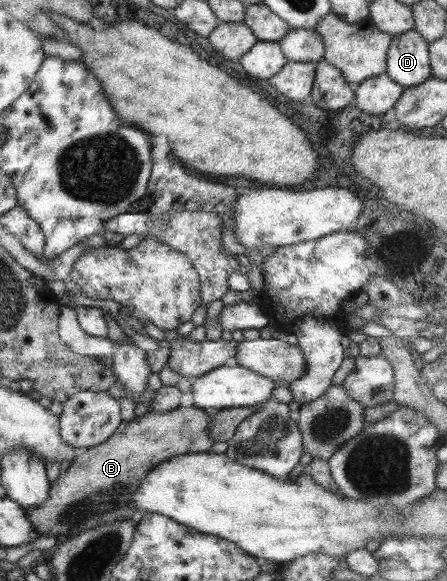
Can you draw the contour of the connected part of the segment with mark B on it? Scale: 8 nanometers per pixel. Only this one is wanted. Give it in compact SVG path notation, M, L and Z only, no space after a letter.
M195 406L177 407L163 412L147 412L144 415L121 421L111 437L105 442L86 450L79 451L69 463L65 472L59 473L56 480L50 482L47 498L38 505L27 507L24 510L25 519L39 537L66 536L69 528L83 522L91 516L97 516L101 512L109 512L115 508L125 508L129 504L129 498L135 494L136 487L140 486L140 479L149 470L153 470L160 462L179 456L181 454L195 454L208 452L214 440L207 436L206 424L209 420L209 411L203 411Z

